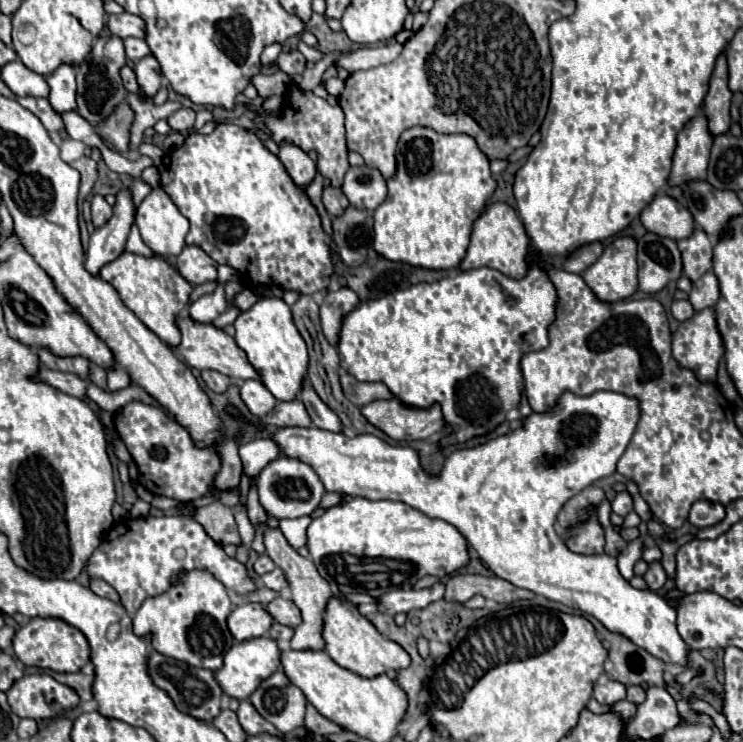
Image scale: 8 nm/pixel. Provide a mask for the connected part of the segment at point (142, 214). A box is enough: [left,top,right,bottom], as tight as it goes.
[137,187,189,257]

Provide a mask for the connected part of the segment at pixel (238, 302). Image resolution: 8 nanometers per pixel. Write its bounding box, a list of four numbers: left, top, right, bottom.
[234,288,257,311]

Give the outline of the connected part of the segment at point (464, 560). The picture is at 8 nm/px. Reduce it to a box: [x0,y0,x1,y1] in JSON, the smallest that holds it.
[307,497,469,597]

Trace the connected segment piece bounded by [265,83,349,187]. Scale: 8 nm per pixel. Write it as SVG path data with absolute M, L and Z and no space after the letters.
M289 83L285 91L285 101L279 115L265 117L265 127L271 133L271 139L279 145L283 141L301 147L307 151L317 151L317 171L331 181L331 187L343 185L343 175L349 169L347 161L347 147L345 147L345 125L343 125L343 111L339 105L329 105L325 99L317 97L313 91L299 89L297 83Z

